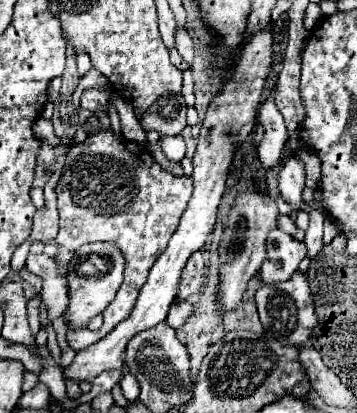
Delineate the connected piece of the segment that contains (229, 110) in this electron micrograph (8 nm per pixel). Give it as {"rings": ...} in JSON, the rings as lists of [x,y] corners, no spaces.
{"rings":[[[265,25],[263,29],[255,31],[253,37],[249,39],[249,43],[241,49],[241,57],[239,57],[239,63],[235,65],[233,77],[223,85],[223,91],[217,97],[213,97],[213,101],[207,109],[207,115],[203,119],[201,133],[199,133],[199,143],[197,143],[195,155],[193,155],[193,175],[191,175],[193,195],[181,217],[179,229],[173,233],[167,249],[159,255],[159,259],[151,267],[149,277],[139,291],[139,297],[137,297],[137,303],[135,303],[131,315],[125,321],[121,321],[119,327],[115,327],[105,339],[93,343],[87,349],[77,351],[73,363],[63,371],[63,379],[77,381],[77,383],[93,381],[101,371],[115,369],[115,367],[121,369],[123,367],[121,355],[125,353],[125,345],[129,343],[129,339],[135,333],[155,327],[157,323],[165,321],[169,305],[177,297],[181,271],[183,271],[187,259],[195,251],[203,249],[203,245],[207,243],[209,235],[215,229],[217,209],[219,209],[219,203],[221,203],[221,197],[225,191],[227,169],[231,165],[231,153],[233,153],[235,141],[243,141],[255,129],[257,111],[259,111],[259,105],[263,103],[263,89],[265,89],[265,81],[269,79],[271,65],[273,65],[273,29],[269,25]]]}

